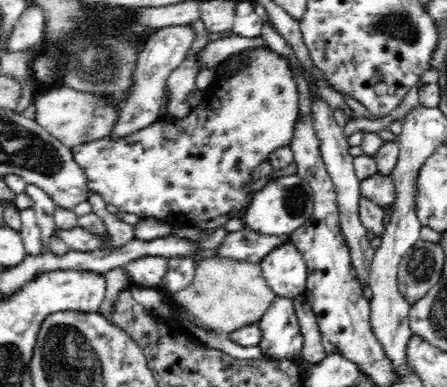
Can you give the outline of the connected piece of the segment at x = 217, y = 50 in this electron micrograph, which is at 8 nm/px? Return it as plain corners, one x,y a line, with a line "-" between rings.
234,34
228,35
210,41
199,59
203,66
208,68
218,68
225,63
226,58
236,54
236,52
240,52
240,50
254,48
254,46
266,46
266,43
264,43
261,36
249,39

